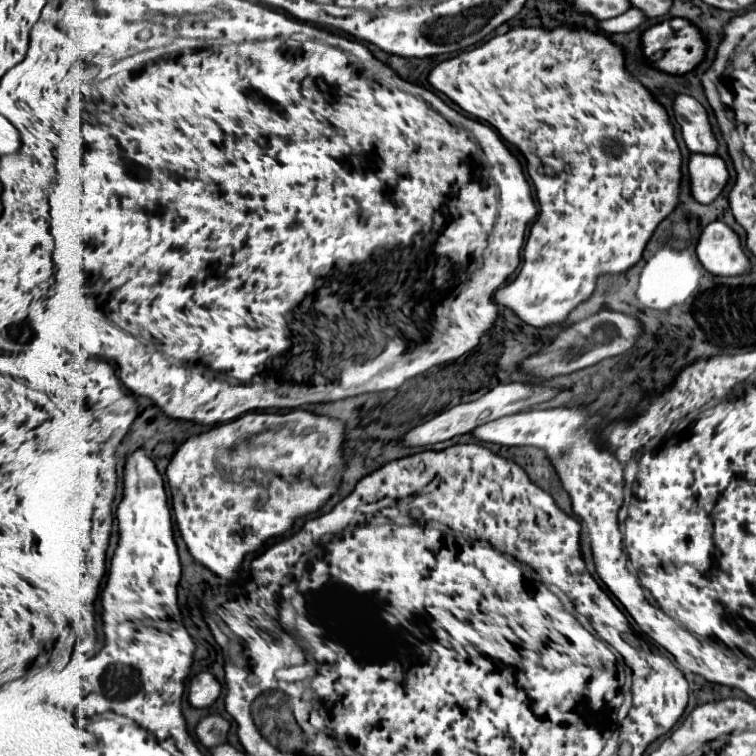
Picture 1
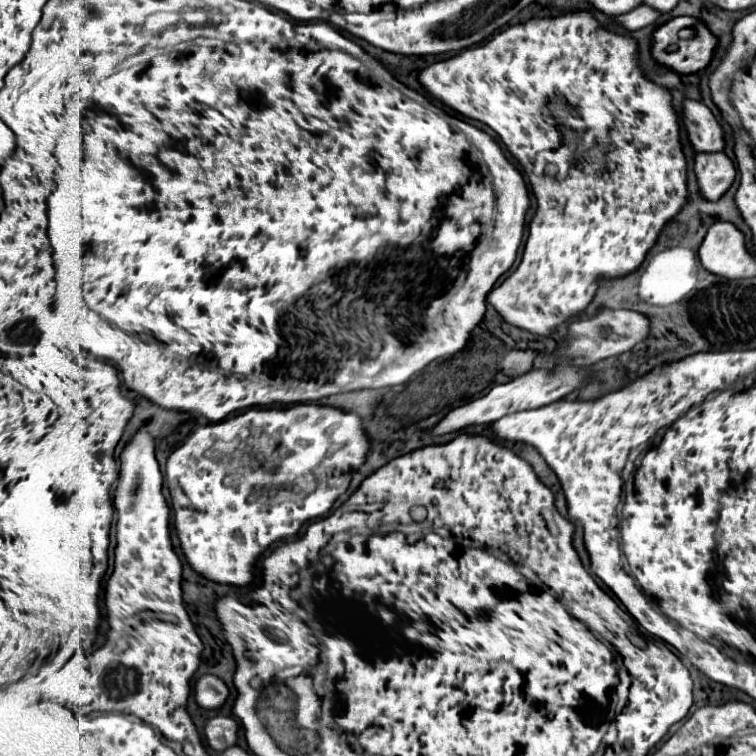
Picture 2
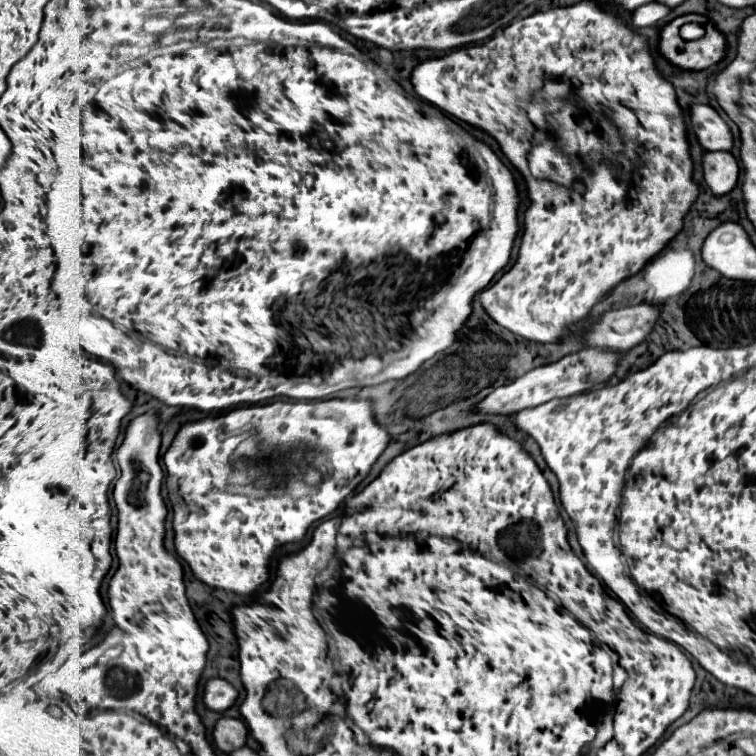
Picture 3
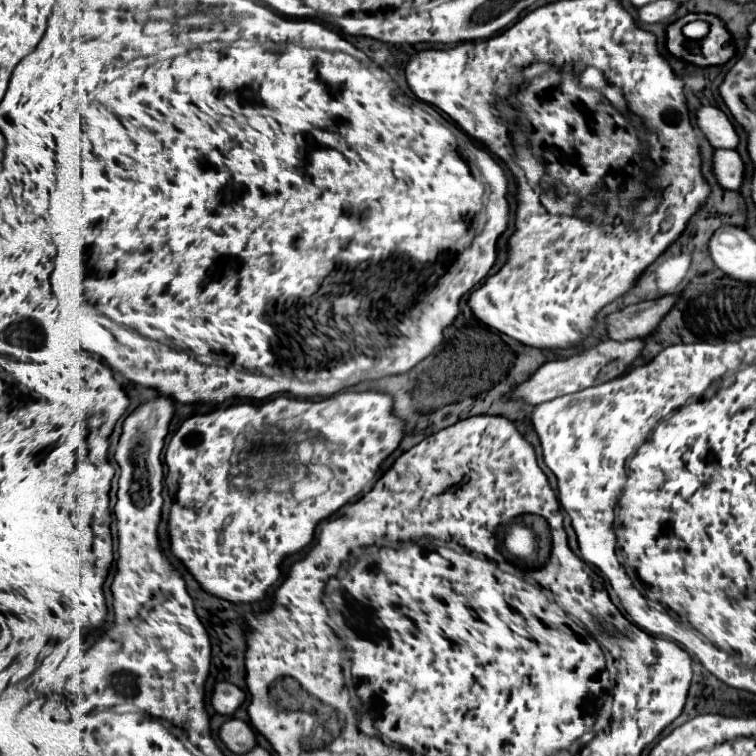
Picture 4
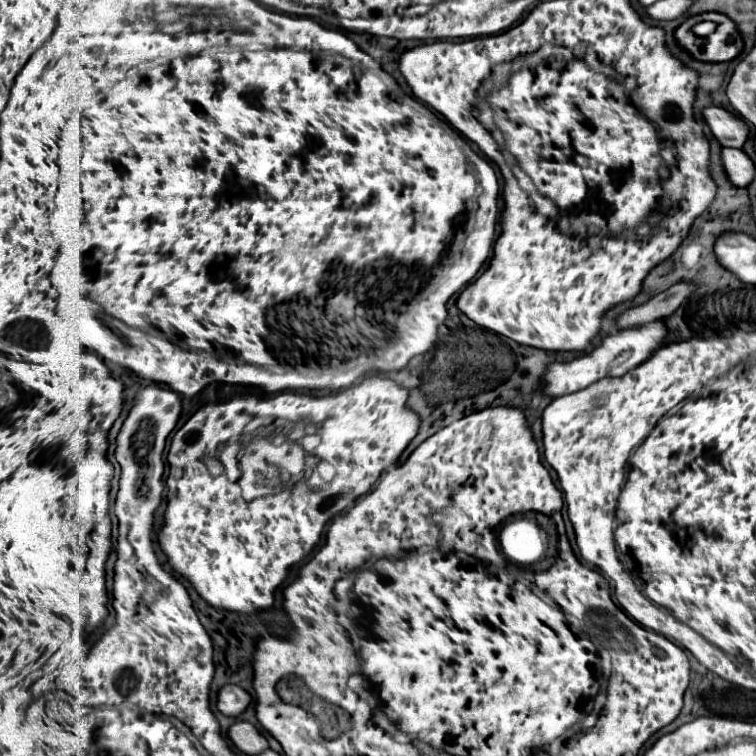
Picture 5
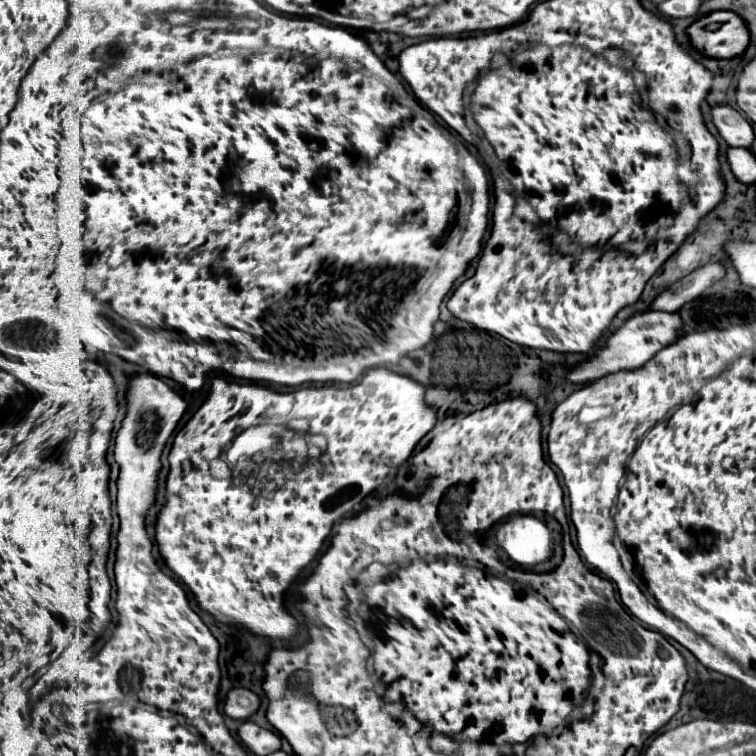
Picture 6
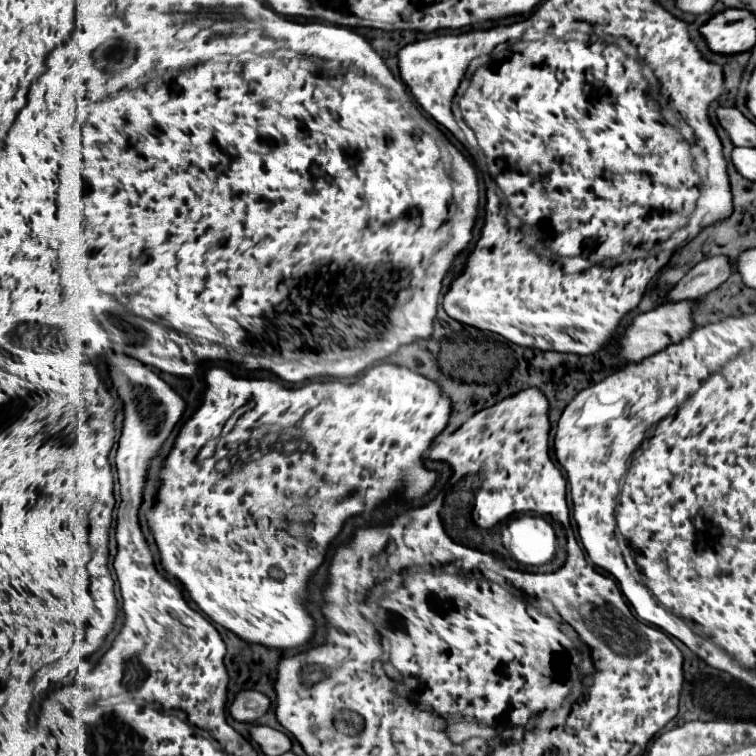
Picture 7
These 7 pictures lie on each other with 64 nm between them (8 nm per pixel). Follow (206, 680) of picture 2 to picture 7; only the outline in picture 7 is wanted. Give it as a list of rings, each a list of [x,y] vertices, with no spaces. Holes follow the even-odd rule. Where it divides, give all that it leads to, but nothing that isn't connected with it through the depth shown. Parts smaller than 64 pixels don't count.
[[[240,690],[230,704],[230,714],[238,722],[250,724],[258,720],[268,710],[268,706],[270,706],[270,700],[264,694],[256,690]]]

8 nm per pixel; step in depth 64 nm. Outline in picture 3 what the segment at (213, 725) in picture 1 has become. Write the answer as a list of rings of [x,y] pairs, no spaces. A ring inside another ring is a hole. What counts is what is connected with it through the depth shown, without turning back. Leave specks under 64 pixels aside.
[[[222,716],[212,730],[212,738],[218,750],[222,752],[230,752],[236,748],[242,748],[246,744],[246,726],[242,724],[242,720],[238,718],[228,718]]]

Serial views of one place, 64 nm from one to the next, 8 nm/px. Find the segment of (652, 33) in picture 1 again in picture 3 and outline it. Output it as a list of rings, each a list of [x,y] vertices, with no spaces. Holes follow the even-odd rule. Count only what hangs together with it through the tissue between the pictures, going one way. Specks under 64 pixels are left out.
[[[686,14],[686,16],[674,18],[672,22],[668,22],[662,28],[658,52],[668,62],[672,62],[674,66],[678,66],[682,70],[704,70],[722,60],[724,36],[722,36],[722,32],[718,34],[718,30],[714,28],[712,22],[708,22],[708,18],[702,18],[698,14]],[[684,22],[696,22],[696,24],[704,26],[706,34],[692,42],[682,40],[678,30]]]

